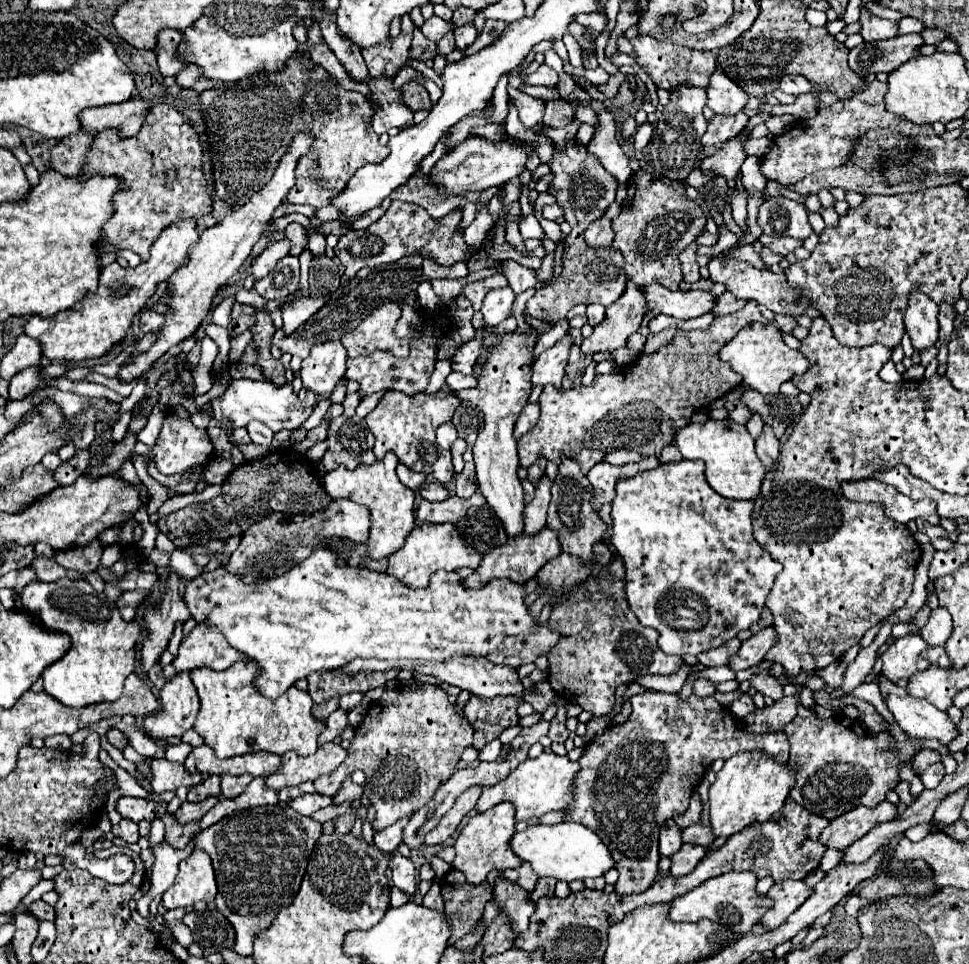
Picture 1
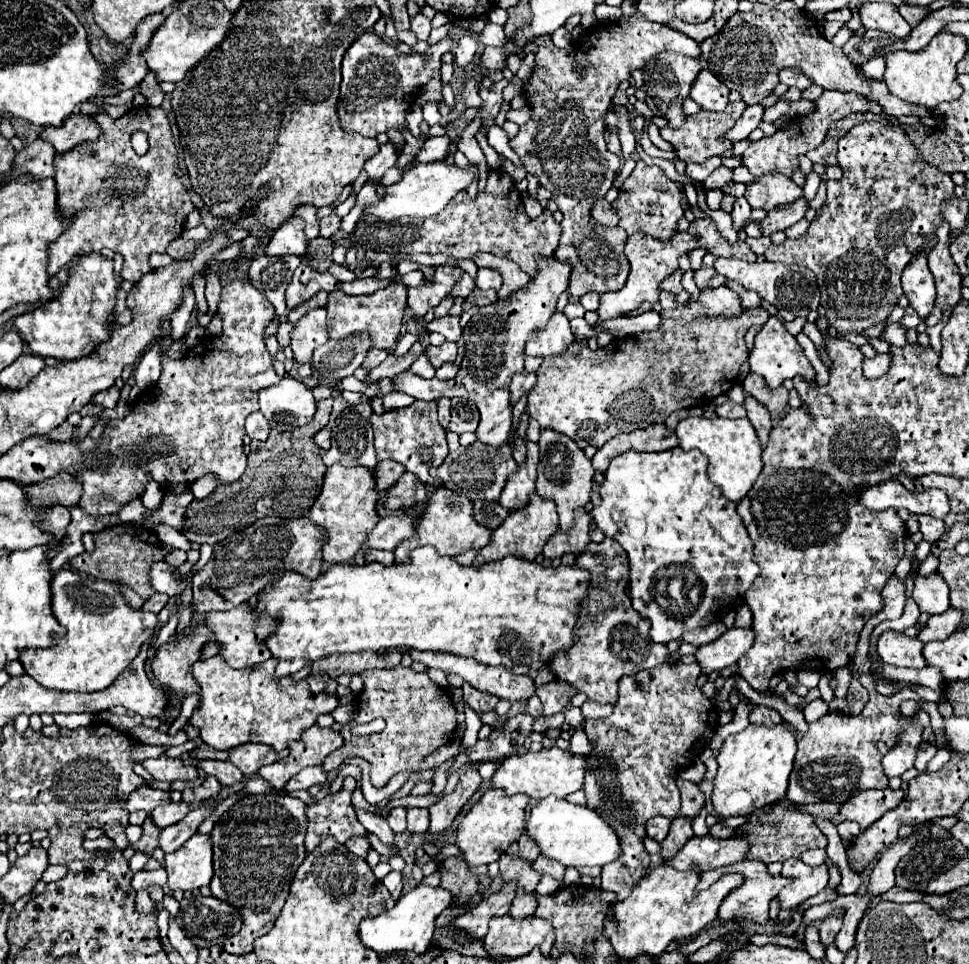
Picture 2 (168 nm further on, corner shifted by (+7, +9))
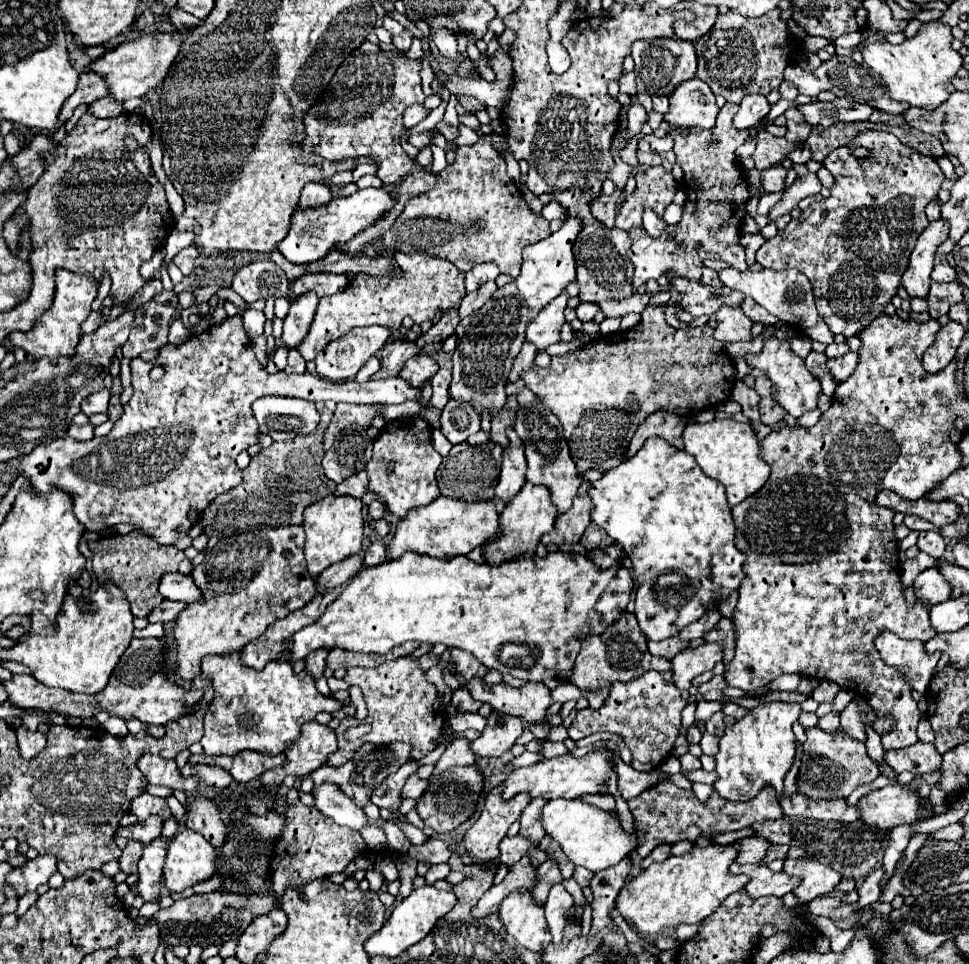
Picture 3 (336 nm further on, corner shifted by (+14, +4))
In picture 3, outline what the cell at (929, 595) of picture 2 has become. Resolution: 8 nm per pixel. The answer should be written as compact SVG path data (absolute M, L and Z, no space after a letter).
M931 566L927 570L923 570L915 582L913 582L913 592L917 596L917 600L923 602L923 606L935 606L941 604L945 600L949 600L949 582L945 582L941 578L941 574L937 574L937 566Z

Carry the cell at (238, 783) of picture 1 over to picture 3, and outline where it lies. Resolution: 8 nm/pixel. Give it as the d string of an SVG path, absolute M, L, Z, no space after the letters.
M187 764L185 768L181 768L181 772L189 774L189 776L191 774L197 776L199 780L203 780L207 786L211 786L215 790L223 790L233 782L233 778L227 770L221 770L217 766L207 766L207 764Z

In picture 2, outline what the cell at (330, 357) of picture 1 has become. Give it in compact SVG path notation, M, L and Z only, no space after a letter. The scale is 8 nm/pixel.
M324 307L308 311L302 319L294 323L290 347L298 363L310 363L314 349L324 345L326 341L328 341L328 333L326 333L326 309Z

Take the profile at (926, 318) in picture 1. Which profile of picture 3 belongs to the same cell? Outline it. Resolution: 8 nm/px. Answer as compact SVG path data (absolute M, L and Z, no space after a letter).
M937 220L931 222L917 238L917 246L911 252L909 266L901 276L901 286L905 286L911 298L927 298L933 272L933 254L937 246L947 238L947 232L949 224L945 220Z

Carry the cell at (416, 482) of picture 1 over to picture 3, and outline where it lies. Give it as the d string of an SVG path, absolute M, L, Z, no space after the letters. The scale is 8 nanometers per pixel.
M359 472L359 474L355 474L353 478L347 478L345 482L337 484L335 494L351 494L351 496L363 498L365 494L369 494L367 484L369 484L369 476L367 476L367 472Z

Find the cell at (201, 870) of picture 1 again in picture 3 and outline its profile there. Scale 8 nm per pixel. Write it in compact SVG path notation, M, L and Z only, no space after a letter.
M185 828L169 842L169 854L163 868L163 886L169 892L183 892L203 880L209 880L215 870L215 848L195 830Z

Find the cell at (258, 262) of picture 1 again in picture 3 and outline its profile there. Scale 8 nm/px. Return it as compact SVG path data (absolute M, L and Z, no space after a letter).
M383 186L383 188L357 190L347 198L335 198L329 206L317 210L297 210L297 214L293 214L289 234L279 242L277 248L293 264L309 264L321 260L325 254L331 252L333 244L351 240L355 234L373 226L379 218L393 212L397 202L399 192L393 190L393 186Z

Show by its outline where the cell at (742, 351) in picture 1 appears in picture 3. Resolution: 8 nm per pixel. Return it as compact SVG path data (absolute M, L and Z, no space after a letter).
M775 336L765 338L763 342L763 350L759 354L747 354L745 356L749 368L753 370L761 370L767 374L767 378L773 382L771 388L771 396L781 402L781 406L791 414L791 416L801 416L807 410L813 410L817 406L817 396L821 392L821 384L819 380L805 368L805 362L793 354L789 342L785 340L777 340Z

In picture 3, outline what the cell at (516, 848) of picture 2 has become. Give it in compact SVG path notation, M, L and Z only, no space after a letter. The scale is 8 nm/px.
M535 798L527 804L527 808L523 810L519 822L521 822L521 830L519 836L531 840L533 844L541 842L541 838L545 836L545 832L541 830L541 822L539 822L539 814L541 814L541 806L545 804L543 798Z

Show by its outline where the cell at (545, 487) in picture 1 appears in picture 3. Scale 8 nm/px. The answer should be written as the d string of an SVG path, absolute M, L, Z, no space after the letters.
M513 428L507 430L507 438L509 438L509 448L503 450L501 476L499 476L499 484L495 486L495 496L501 498L505 504L509 504L513 496L523 488L525 472L527 472L527 460L525 460L521 438Z

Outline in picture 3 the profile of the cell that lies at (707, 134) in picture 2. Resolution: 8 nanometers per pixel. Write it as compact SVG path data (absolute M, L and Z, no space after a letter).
M725 102L711 130L701 130L697 126L693 126L689 134L681 134L679 128L669 130L675 142L673 152L677 156L677 164L685 172L683 180L689 198L685 202L681 222L675 226L667 226L667 230L659 238L651 238L641 226L629 230L633 244L627 256L635 266L635 274L633 274L635 292L649 278L659 278L669 270L681 278L699 280L705 258L723 260L737 270L749 268L745 264L745 252L739 246L739 236L741 236L739 230L747 214L745 204L749 200L749 190L745 190L745 180L735 160L735 150L747 140L749 132L737 130L733 126L733 116L737 114L737 110L739 104Z

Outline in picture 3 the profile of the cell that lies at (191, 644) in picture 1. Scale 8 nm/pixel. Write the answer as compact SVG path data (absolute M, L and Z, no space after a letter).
M337 588L325 590L321 594L317 594L307 606L287 614L281 620L275 620L271 626L267 626L267 630L255 638L253 642L245 644L241 650L241 662L253 670L263 670L263 666L271 660L279 660L281 658L281 642L289 636L293 636L297 630L301 630L303 626L309 626L309 622L315 622L323 612L325 606L337 596Z

